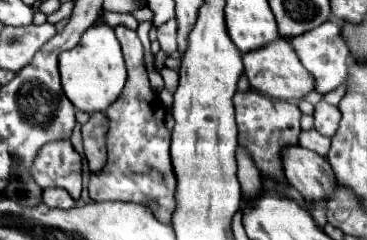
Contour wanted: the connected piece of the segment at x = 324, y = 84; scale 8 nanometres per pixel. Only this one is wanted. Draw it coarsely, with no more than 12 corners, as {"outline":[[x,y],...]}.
{"outline":[[333,20],[291,40],[325,96],[347,80],[349,48]]}

